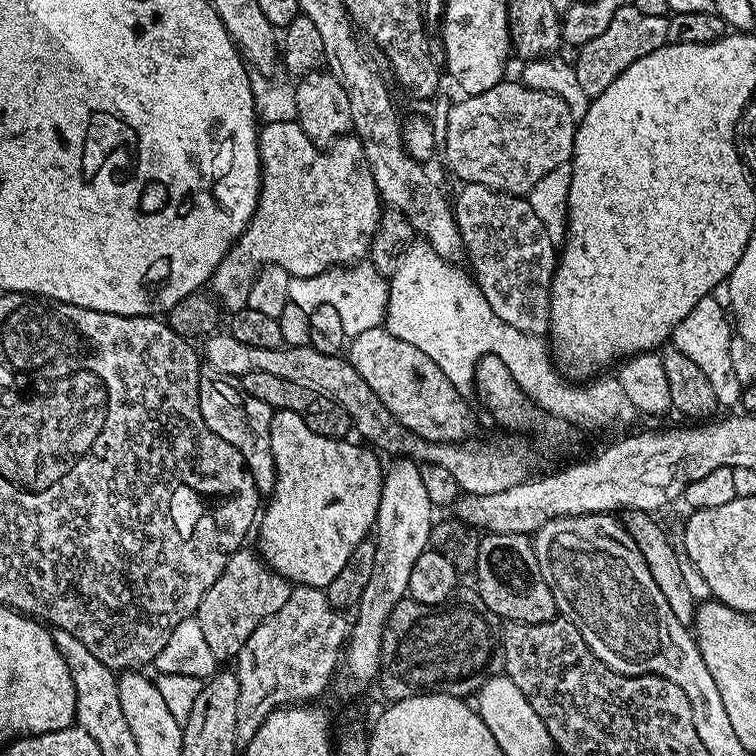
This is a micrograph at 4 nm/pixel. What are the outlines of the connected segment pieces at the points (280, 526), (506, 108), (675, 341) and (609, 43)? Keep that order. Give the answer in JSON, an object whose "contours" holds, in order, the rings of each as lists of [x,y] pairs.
{"contours":[[[[290,410],[273,411],[270,446],[276,463],[276,486],[270,493],[272,501],[269,504],[267,501],[258,524],[258,551],[278,575],[287,578],[293,585],[305,584],[326,590],[330,582],[338,578],[342,566],[350,562],[354,546],[369,539],[375,529],[385,469],[382,464],[380,468],[381,457],[371,447],[360,442],[351,444],[350,441],[348,438],[335,440],[314,434],[314,430],[310,430],[310,426],[306,426],[306,422],[302,422],[302,418]]],[[[503,80],[482,94],[460,100],[448,114],[444,151],[462,183],[484,185],[508,196],[526,196],[543,175],[572,160],[578,122],[558,95],[528,88],[518,80]]],[[[715,295],[702,298],[702,302],[698,302],[698,306],[694,306],[694,310],[690,310],[690,314],[686,314],[682,322],[678,322],[670,344],[671,347],[682,350],[682,354],[686,354],[686,358],[691,358],[701,368],[702,374],[710,378],[710,386],[714,386],[717,405],[721,409],[732,410],[739,405],[742,391],[742,385],[734,375],[734,366],[730,362],[730,342],[734,328],[725,305],[723,303],[720,305],[716,299]]],[[[634,7],[623,8],[610,18],[610,26],[594,38],[578,48],[574,65],[578,76],[579,85],[584,89],[589,98],[602,94],[622,70],[634,66],[638,58],[646,58],[654,50],[663,48],[668,43],[668,16],[654,17],[653,15],[640,14]]]]}

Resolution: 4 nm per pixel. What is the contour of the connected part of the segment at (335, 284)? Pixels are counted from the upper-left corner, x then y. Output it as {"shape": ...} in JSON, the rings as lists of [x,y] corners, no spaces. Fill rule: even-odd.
{"shape":[[[369,262],[348,267],[332,268],[317,276],[293,276],[289,282],[290,303],[308,313],[318,306],[331,305],[342,318],[342,327],[348,338],[374,330],[385,323],[387,314],[389,277],[379,273]]]}

